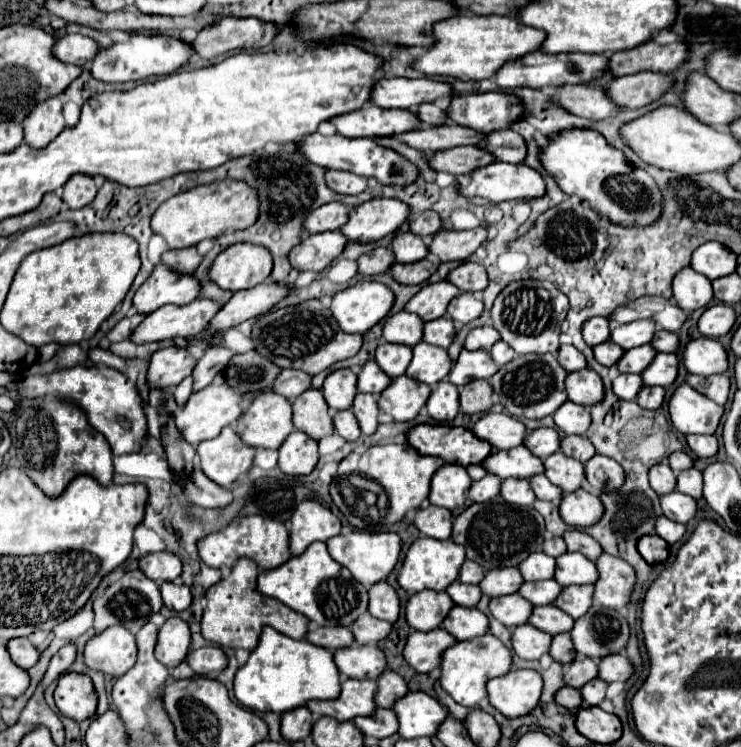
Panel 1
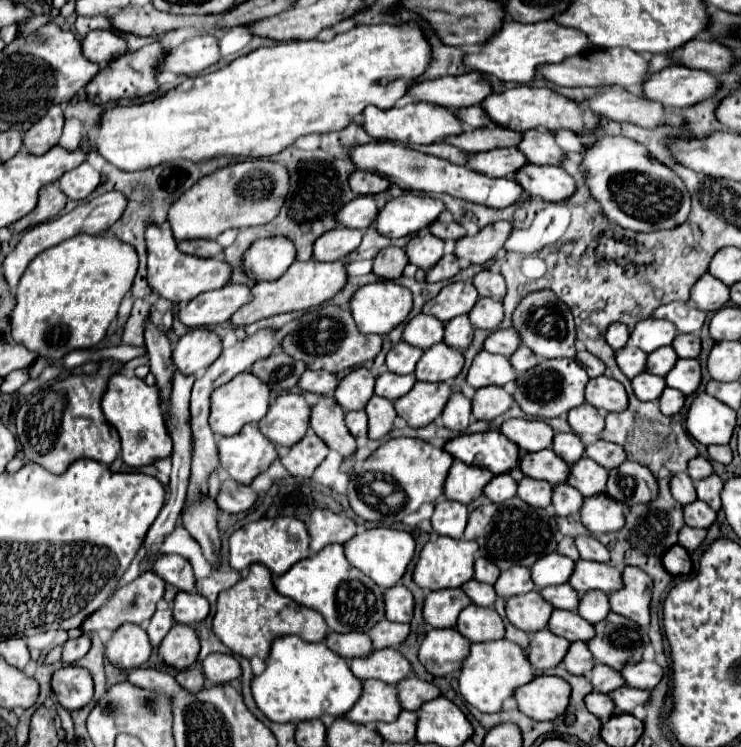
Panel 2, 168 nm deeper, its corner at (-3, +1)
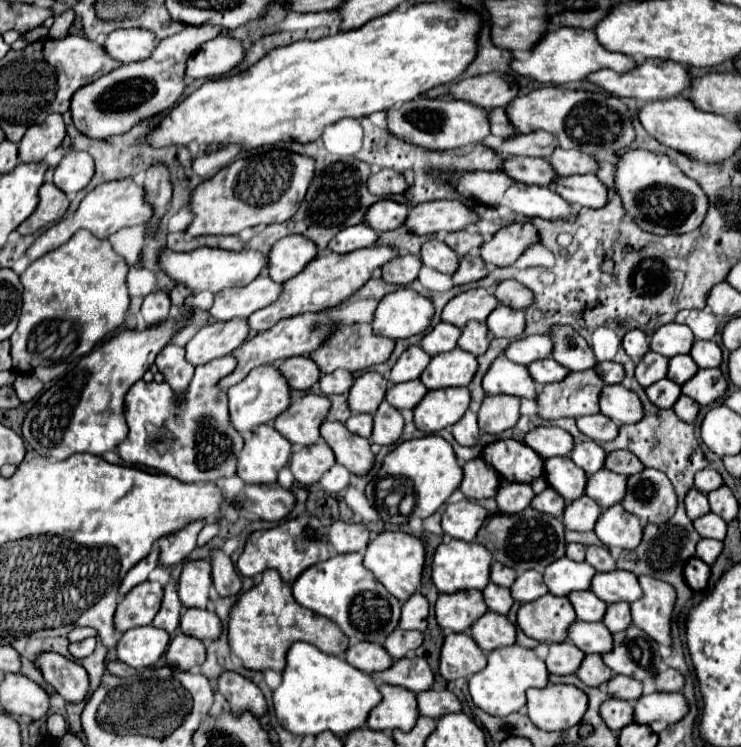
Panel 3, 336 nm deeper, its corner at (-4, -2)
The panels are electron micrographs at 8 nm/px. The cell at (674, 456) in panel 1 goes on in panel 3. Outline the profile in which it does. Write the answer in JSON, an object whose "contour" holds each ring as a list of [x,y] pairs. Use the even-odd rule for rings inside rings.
{"contour":[[[705,468],[705,470],[699,470],[699,472],[695,474],[695,488],[701,490],[703,494],[715,490],[715,488],[721,486],[721,484],[723,484],[723,480],[721,480],[719,472],[713,470],[713,468]]]}

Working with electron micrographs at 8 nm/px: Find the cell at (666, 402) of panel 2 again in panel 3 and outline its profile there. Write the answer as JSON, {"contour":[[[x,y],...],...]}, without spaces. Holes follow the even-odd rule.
{"contour":[[[679,396],[679,402],[673,406],[675,414],[683,420],[683,422],[693,422],[699,414],[699,404],[695,400],[691,400],[689,396]]]}

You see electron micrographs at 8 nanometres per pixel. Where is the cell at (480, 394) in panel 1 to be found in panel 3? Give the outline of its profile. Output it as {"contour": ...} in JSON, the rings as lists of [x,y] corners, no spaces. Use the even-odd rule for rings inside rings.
{"contour":[[[507,394],[485,396],[479,410],[479,428],[483,432],[503,432],[519,420],[519,398]]]}

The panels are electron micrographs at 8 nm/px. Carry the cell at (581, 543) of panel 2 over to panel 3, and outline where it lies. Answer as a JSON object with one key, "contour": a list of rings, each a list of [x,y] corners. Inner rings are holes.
{"contour":[[[587,546],[585,562],[589,562],[597,572],[611,572],[615,570],[615,560],[605,546]]]}

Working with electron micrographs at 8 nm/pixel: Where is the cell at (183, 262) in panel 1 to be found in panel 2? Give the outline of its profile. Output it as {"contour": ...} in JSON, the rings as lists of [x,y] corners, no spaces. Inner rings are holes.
{"contour":[[[192,239],[192,241],[178,241],[180,251],[188,255],[200,255],[200,257],[224,257],[224,247],[220,247],[216,241],[210,239]]]}

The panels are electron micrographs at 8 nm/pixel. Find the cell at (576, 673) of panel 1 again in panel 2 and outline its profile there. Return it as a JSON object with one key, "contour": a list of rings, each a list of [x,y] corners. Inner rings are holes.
{"contour":[[[596,663],[592,669],[592,685],[594,685],[594,691],[598,691],[598,693],[612,693],[612,691],[624,687],[626,681],[620,671],[616,671],[608,665]]]}

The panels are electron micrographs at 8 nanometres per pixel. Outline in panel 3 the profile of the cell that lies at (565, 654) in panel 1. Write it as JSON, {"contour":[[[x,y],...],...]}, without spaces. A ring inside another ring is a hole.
{"contour":[[[597,654],[585,656],[585,662],[581,662],[581,666],[577,670],[577,678],[587,686],[601,686],[611,676],[613,676],[613,672],[603,664],[601,656],[597,656]]]}

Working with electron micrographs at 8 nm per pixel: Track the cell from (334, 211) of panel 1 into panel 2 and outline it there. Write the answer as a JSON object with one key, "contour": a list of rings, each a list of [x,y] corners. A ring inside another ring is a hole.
{"contour":[[[364,195],[364,197],[358,197],[358,199],[346,203],[340,209],[340,213],[336,215],[336,221],[348,229],[366,229],[376,223],[378,211],[380,209],[378,209],[374,197]]]}

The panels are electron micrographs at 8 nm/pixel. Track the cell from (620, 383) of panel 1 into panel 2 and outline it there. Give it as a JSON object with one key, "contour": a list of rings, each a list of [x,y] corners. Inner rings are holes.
{"contour":[[[644,373],[644,375],[638,375],[636,379],[632,379],[632,387],[640,401],[658,401],[662,391],[666,389],[666,381],[656,375]]]}

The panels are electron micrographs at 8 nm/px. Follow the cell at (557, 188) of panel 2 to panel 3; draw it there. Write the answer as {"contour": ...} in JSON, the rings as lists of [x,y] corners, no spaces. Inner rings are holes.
{"contour":[[[595,174],[559,176],[551,188],[557,190],[557,194],[561,194],[561,198],[573,206],[601,208],[607,204],[607,188],[597,180]]]}

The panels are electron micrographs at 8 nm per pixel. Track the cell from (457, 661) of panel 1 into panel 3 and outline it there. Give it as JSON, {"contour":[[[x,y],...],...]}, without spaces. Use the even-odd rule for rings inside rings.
{"contour":[[[517,644],[507,648],[497,648],[489,652],[487,666],[469,678],[469,694],[473,704],[491,716],[509,716],[525,706],[525,690],[527,688],[543,688],[547,686],[549,672],[545,662],[535,656],[533,650],[521,648]]]}

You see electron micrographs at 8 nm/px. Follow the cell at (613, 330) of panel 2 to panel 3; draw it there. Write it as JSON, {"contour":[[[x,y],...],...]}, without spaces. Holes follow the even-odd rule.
{"contour":[[[629,330],[629,332],[623,336],[621,346],[623,346],[623,350],[625,350],[635,362],[649,350],[647,336],[645,336],[641,330]]]}

